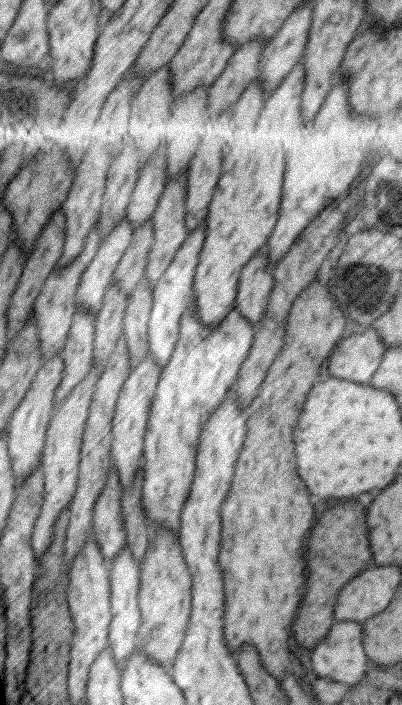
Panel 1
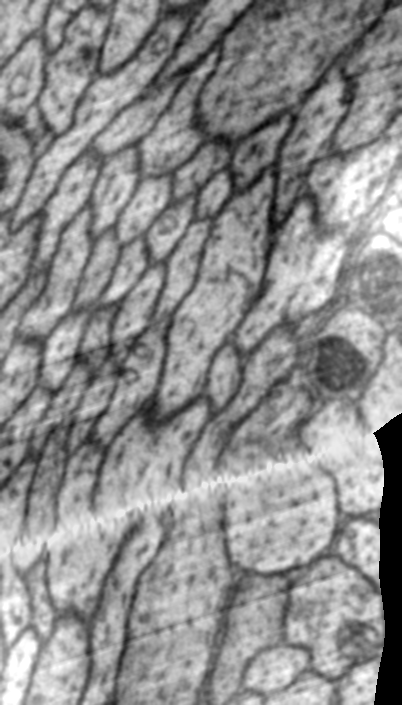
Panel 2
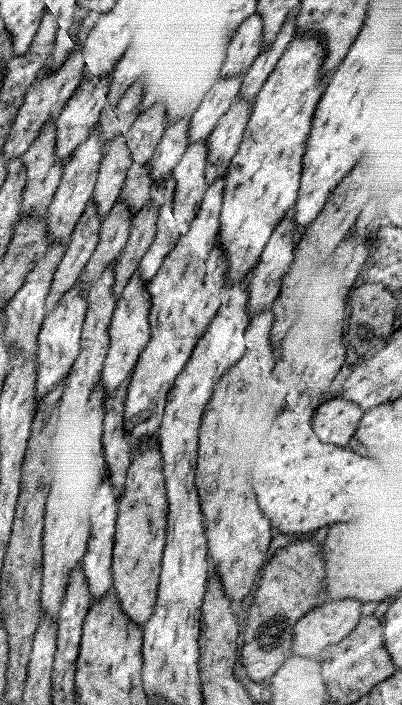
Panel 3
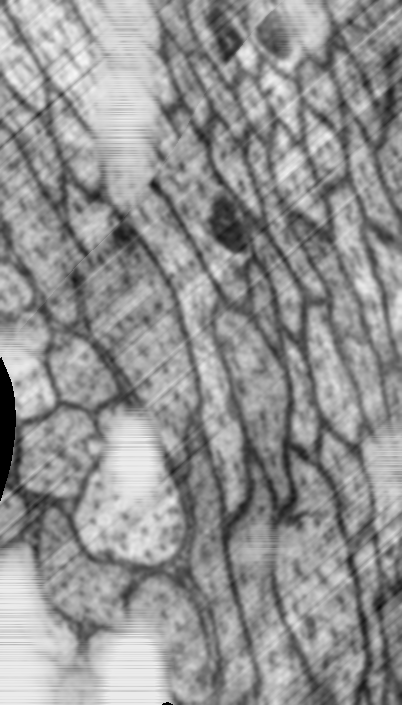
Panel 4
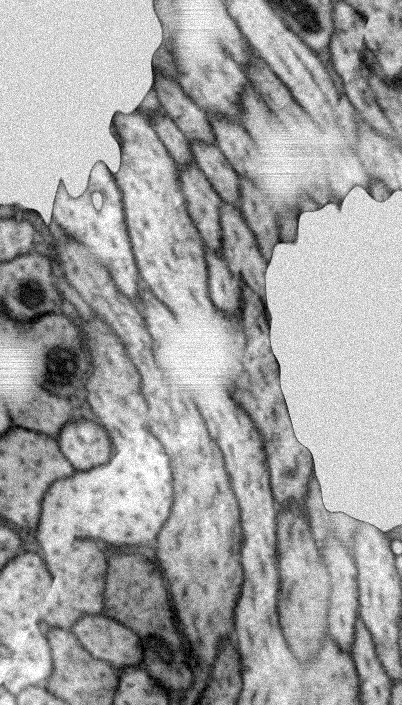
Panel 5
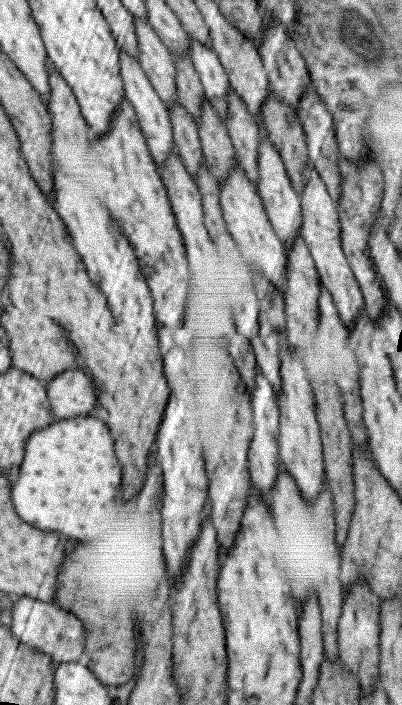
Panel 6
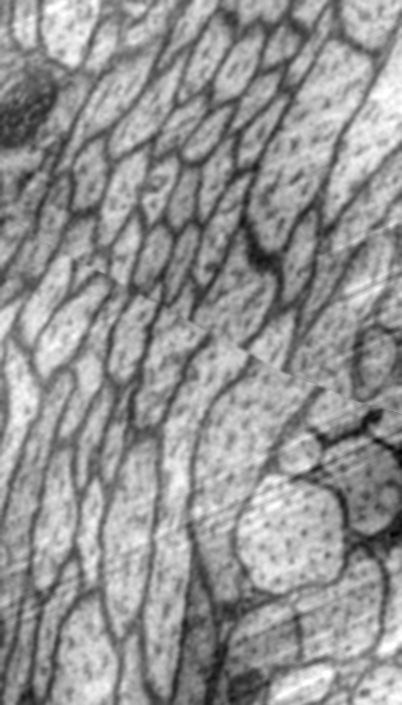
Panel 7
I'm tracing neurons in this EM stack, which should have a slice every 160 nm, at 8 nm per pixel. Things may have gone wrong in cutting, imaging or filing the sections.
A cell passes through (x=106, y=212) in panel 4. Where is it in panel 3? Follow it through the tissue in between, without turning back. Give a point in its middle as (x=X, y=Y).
(x=171, y=653)

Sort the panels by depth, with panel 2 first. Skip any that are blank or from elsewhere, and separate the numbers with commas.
2, 1, 5, 3, 7, 6, 4

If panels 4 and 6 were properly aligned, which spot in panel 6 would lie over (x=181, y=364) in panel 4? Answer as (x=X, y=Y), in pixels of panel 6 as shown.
(x=144, y=354)

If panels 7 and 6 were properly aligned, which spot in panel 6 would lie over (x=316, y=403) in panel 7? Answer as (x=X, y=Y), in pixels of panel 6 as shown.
(x=55, y=332)

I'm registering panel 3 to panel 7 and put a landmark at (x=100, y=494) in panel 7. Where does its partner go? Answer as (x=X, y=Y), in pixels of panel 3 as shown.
(x=113, y=454)

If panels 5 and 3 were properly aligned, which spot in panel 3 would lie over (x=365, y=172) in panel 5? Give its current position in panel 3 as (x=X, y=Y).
(x=49, y=160)

